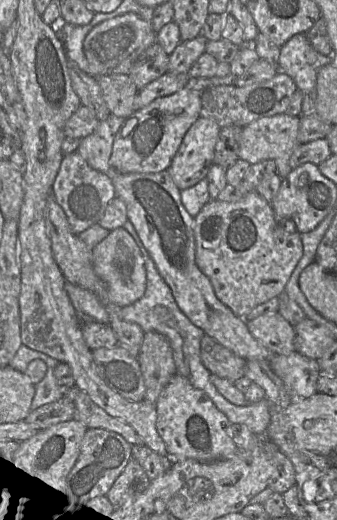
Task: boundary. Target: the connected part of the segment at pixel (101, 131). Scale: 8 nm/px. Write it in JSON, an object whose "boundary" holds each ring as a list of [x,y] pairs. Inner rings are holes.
{"boundary":[[[110,114],[107,119],[99,121],[96,129],[81,139],[76,151],[91,168],[109,175],[110,178],[114,171],[110,165],[113,143],[124,120],[125,118]]]}

